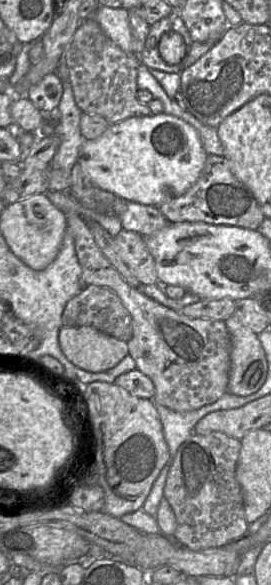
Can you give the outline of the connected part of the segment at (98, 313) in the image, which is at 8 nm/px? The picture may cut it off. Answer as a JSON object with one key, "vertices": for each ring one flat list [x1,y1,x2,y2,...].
{"vertices":[[97,285,84,286,71,298,62,314,62,324,66,327,91,326,117,339,128,342,132,338,132,316,116,293]]}

